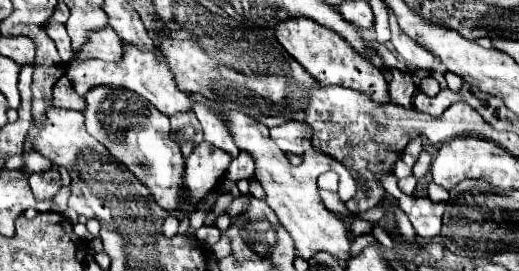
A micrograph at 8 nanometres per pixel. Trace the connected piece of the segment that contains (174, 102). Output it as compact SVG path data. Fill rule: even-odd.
M123 40L123 58L119 62L105 62L105 60L77 62L77 60L71 60L67 64L65 76L69 78L69 82L73 84L73 90L79 96L85 96L87 90L97 86L97 84L113 84L113 86L133 90L139 96L147 98L165 116L171 116L173 112L191 112L191 108L193 108L189 94L177 88L175 76L167 64L163 52L159 52L157 42L155 42L155 52L145 52L145 50L139 50L135 44Z

